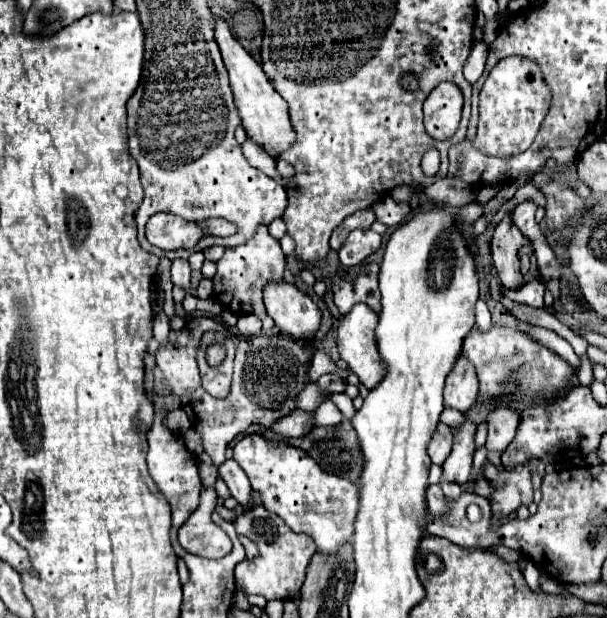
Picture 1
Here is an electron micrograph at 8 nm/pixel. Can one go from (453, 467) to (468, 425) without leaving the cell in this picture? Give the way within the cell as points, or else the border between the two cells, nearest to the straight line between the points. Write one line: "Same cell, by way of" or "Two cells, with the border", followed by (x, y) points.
Same cell, by way of (463, 446)

